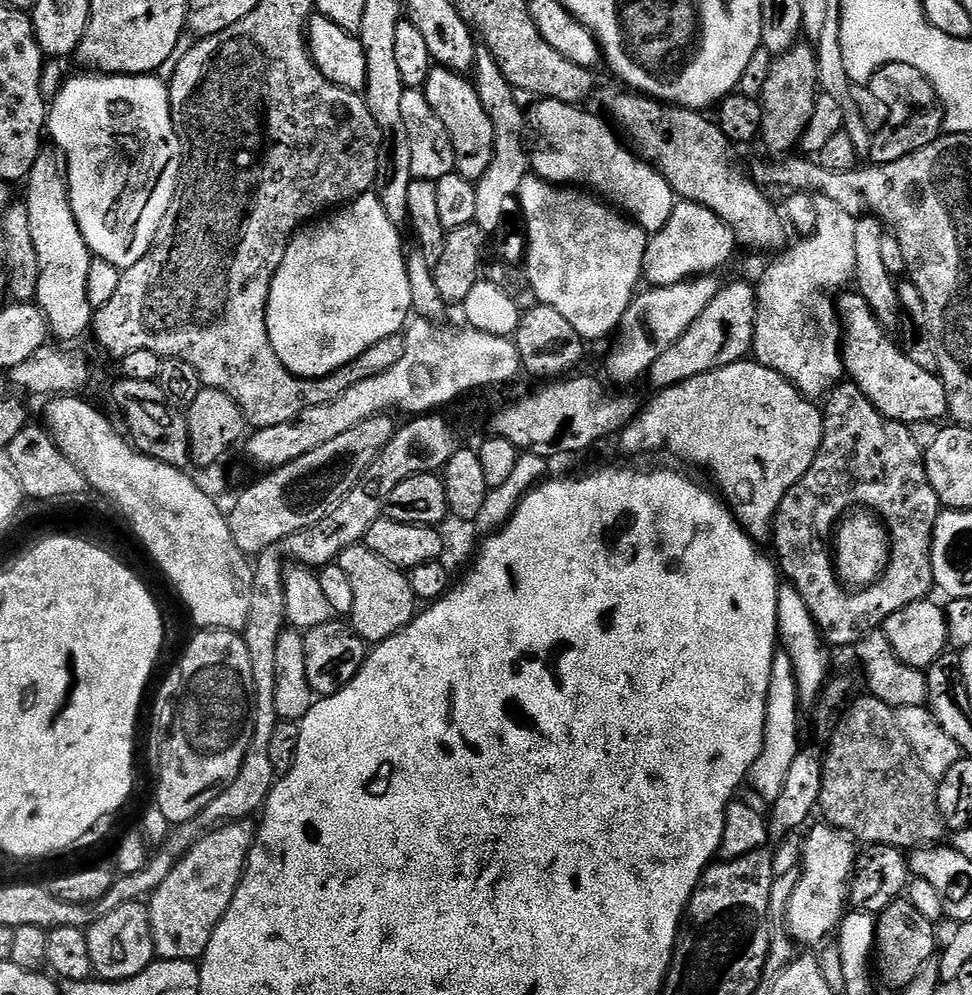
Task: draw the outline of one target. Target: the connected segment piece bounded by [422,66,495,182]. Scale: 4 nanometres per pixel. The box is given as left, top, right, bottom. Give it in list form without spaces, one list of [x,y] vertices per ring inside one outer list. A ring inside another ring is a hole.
[[[436,66],[426,78],[422,91],[426,102],[430,102],[438,118],[442,118],[442,126],[446,126],[450,134],[456,155],[456,171],[462,178],[477,182],[490,166],[494,155],[495,132],[490,114],[486,114],[482,98],[478,98],[475,83],[467,75]]]

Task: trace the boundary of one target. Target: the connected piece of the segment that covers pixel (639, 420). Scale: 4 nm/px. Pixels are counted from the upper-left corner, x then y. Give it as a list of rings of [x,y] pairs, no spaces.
[[[745,358],[734,362],[730,366],[722,366],[718,370],[710,370],[706,374],[698,374],[694,378],[687,380],[685,384],[675,384],[669,388],[661,388],[655,395],[656,397],[649,404],[647,401],[646,407],[618,433],[618,441],[620,440],[621,446],[628,452],[644,452],[647,450],[648,444],[668,444],[669,450],[678,459],[685,460],[688,464],[697,464],[698,467],[705,468],[712,475],[713,482],[711,481],[711,483],[714,485],[715,491],[719,493],[724,503],[732,509],[732,515],[742,525],[744,531],[757,542],[767,541],[771,537],[776,511],[782,502],[782,498],[786,498],[788,491],[803,478],[806,470],[810,470],[810,466],[822,446],[822,438],[824,437],[823,411],[808,397],[803,396],[786,377],[774,370],[770,370],[755,358]]]

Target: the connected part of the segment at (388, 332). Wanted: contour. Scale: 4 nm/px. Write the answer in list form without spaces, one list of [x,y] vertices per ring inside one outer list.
[[[375,194],[360,196],[352,203],[343,205],[339,210],[333,211],[315,222],[303,225],[297,231],[292,241],[286,246],[286,254],[274,274],[270,294],[268,295],[268,333],[270,334],[270,342],[274,346],[274,354],[278,354],[282,366],[286,366],[286,370],[290,370],[295,376],[306,380],[319,380],[325,376],[331,376],[342,366],[354,362],[354,358],[358,358],[378,342],[382,342],[391,336],[399,336],[405,331],[406,325],[413,315],[413,309],[410,279],[407,277],[407,262],[405,260],[406,245],[404,246],[404,240],[400,237],[400,232],[401,229],[392,221],[390,214],[386,214],[379,196]]]

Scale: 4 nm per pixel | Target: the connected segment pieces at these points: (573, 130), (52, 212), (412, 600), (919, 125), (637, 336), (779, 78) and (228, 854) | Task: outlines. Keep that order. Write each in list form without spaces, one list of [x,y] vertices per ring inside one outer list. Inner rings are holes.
[[[540,100],[537,105],[536,145],[530,148],[530,168],[535,175],[561,186],[597,188],[592,190],[627,213],[645,232],[655,234],[663,230],[678,197],[661,172],[635,151],[624,149],[616,141],[617,133],[594,113],[583,112],[583,107],[557,100]]]
[[[42,150],[38,154],[27,178],[28,193],[22,196],[22,202],[26,210],[30,210],[30,235],[34,238],[34,250],[38,250],[40,277],[35,303],[43,310],[55,339],[57,336],[60,340],[76,340],[91,329],[94,319],[86,294],[86,278],[94,257],[70,206],[68,178],[61,157],[52,152]]]
[[[363,543],[352,544],[340,553],[338,563],[350,578],[354,589],[354,606],[350,627],[364,639],[365,645],[375,646],[398,634],[418,614],[418,601],[407,575],[386,558],[374,554]]]
[[[887,64],[874,74],[870,87],[874,94],[878,94],[882,106],[886,106],[886,122],[872,137],[867,156],[871,163],[898,162],[898,158],[906,158],[906,154],[914,154],[914,150],[930,146],[930,142],[942,135],[944,109],[934,86],[922,70],[914,70],[914,66],[905,64]]]
[[[705,274],[670,286],[648,286],[637,291],[620,323],[620,341],[608,356],[608,376],[616,386],[632,386],[628,384],[647,377],[650,366],[654,366],[654,362],[658,362],[658,358],[662,358],[662,354],[666,354],[666,350],[670,350],[670,346],[674,346],[694,322],[698,322],[702,310],[714,302],[722,287],[722,280],[718,277]]]
[[[797,42],[788,52],[775,57],[772,61],[770,78],[766,78],[766,90],[760,100],[762,122],[759,139],[772,154],[788,154],[795,144],[804,138],[804,131],[812,120],[818,103],[819,70],[816,61],[816,49],[811,43]]]
[[[251,819],[236,820],[232,824],[223,824],[220,828],[205,834],[196,845],[166,874],[166,882],[158,886],[147,901],[150,914],[152,937],[156,946],[156,955],[161,960],[199,961],[204,951],[210,946],[212,932],[222,922],[230,902],[234,902],[234,894],[238,890],[240,880],[244,876],[244,868],[248,865],[248,855],[252,844],[256,841],[257,825]]]

